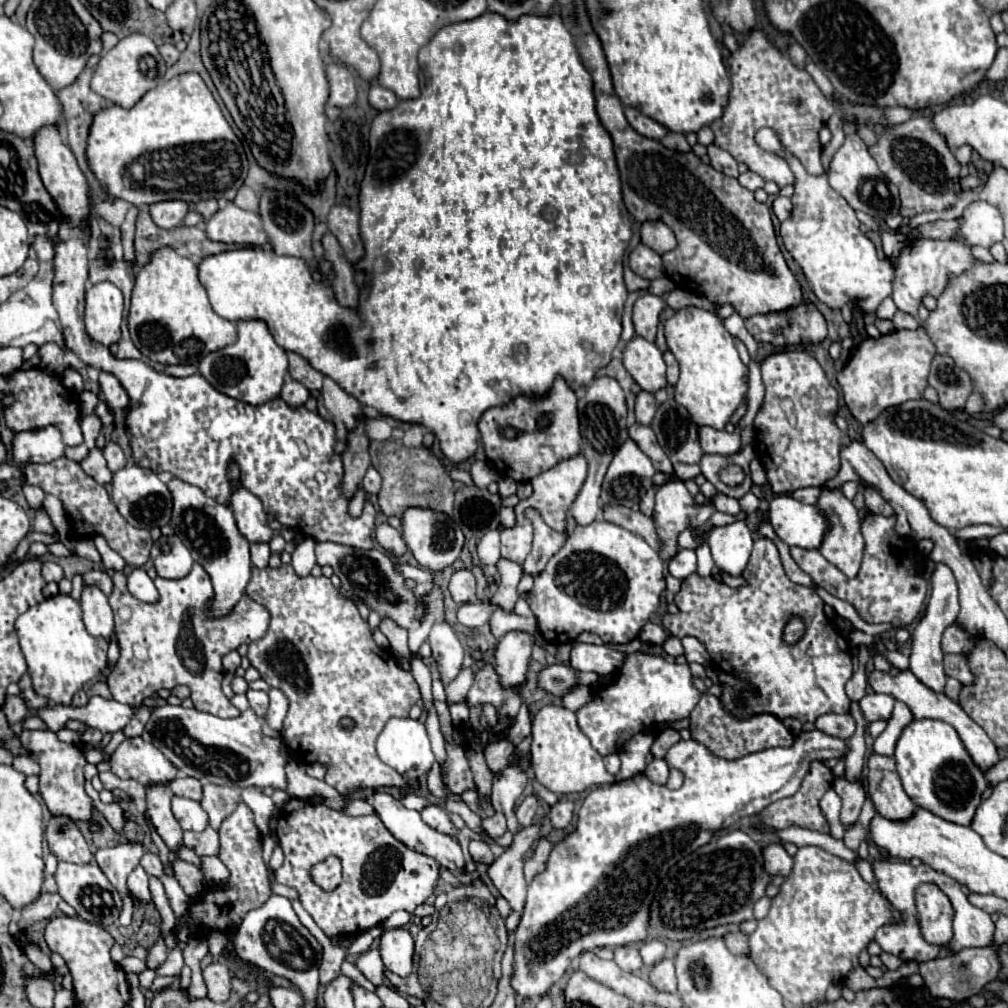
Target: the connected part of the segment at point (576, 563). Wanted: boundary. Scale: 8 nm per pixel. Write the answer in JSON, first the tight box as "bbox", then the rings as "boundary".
{"bbox":[528,520,662,644],"boundary":[[[596,520],[588,526],[576,526],[566,544],[548,560],[546,570],[534,578],[528,604],[538,620],[542,636],[552,644],[572,642],[580,632],[594,632],[604,642],[630,642],[638,636],[644,622],[654,616],[662,592],[662,558],[646,544],[646,540],[612,522]]]}

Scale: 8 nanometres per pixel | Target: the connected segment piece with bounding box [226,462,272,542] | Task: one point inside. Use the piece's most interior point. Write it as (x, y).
(250, 516)

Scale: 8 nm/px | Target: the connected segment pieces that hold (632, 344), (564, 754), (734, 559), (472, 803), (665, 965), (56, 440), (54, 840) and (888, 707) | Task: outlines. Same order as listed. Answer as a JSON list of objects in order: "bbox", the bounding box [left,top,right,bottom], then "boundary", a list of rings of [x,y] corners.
[{"bbox":[622,336,666,392],"boundary":[[[634,336],[624,346],[622,362],[642,390],[656,392],[666,386],[666,362],[654,342]]]},{"bbox":[532,704,616,796],"boundary":[[[548,704],[532,720],[532,770],[536,780],[550,792],[562,796],[582,792],[590,786],[606,786],[616,780],[606,766],[604,758],[592,748],[586,734],[582,734],[576,714],[564,706]]]},{"bbox":[708,520,752,576],"boundary":[[[744,520],[718,526],[710,532],[708,544],[718,568],[732,576],[740,576],[752,552],[752,532]]]},{"bbox":[462,790,494,818],"boundary":[[[476,790],[464,792],[464,794],[462,794],[462,800],[470,806],[470,810],[474,810],[476,814],[480,814],[482,818],[488,818],[488,816],[494,814],[494,808],[492,808],[490,800],[484,798],[484,796],[480,796]]]},{"bbox":[648,958,676,992],"boundary":[[[664,958],[656,962],[650,970],[648,980],[662,992],[676,992],[676,974],[674,974],[674,962]]]},{"bbox":[12,426,64,464],"boundary":[[[46,426],[40,430],[18,432],[12,440],[12,458],[16,464],[24,462],[38,462],[46,464],[60,456],[64,456],[64,442],[62,434],[56,426]]]},{"bbox":[44,816,92,864],"boundary":[[[50,816],[50,820],[44,824],[44,834],[50,846],[50,852],[58,860],[66,860],[74,864],[90,862],[92,854],[88,850],[88,844],[72,818]]]},{"bbox":[858,694,896,722],"boundary":[[[866,694],[858,704],[860,704],[866,720],[874,722],[874,720],[888,720],[892,714],[894,702],[896,700],[888,694]]]}]

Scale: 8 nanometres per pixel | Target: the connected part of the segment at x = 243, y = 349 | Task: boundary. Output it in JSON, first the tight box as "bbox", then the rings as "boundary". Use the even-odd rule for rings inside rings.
{"bbox":[198,320,288,406],"boundary":[[[262,320],[238,322],[238,340],[218,352],[202,358],[198,372],[222,394],[238,398],[240,402],[258,406],[280,396],[288,374],[288,356],[278,346]]]}

